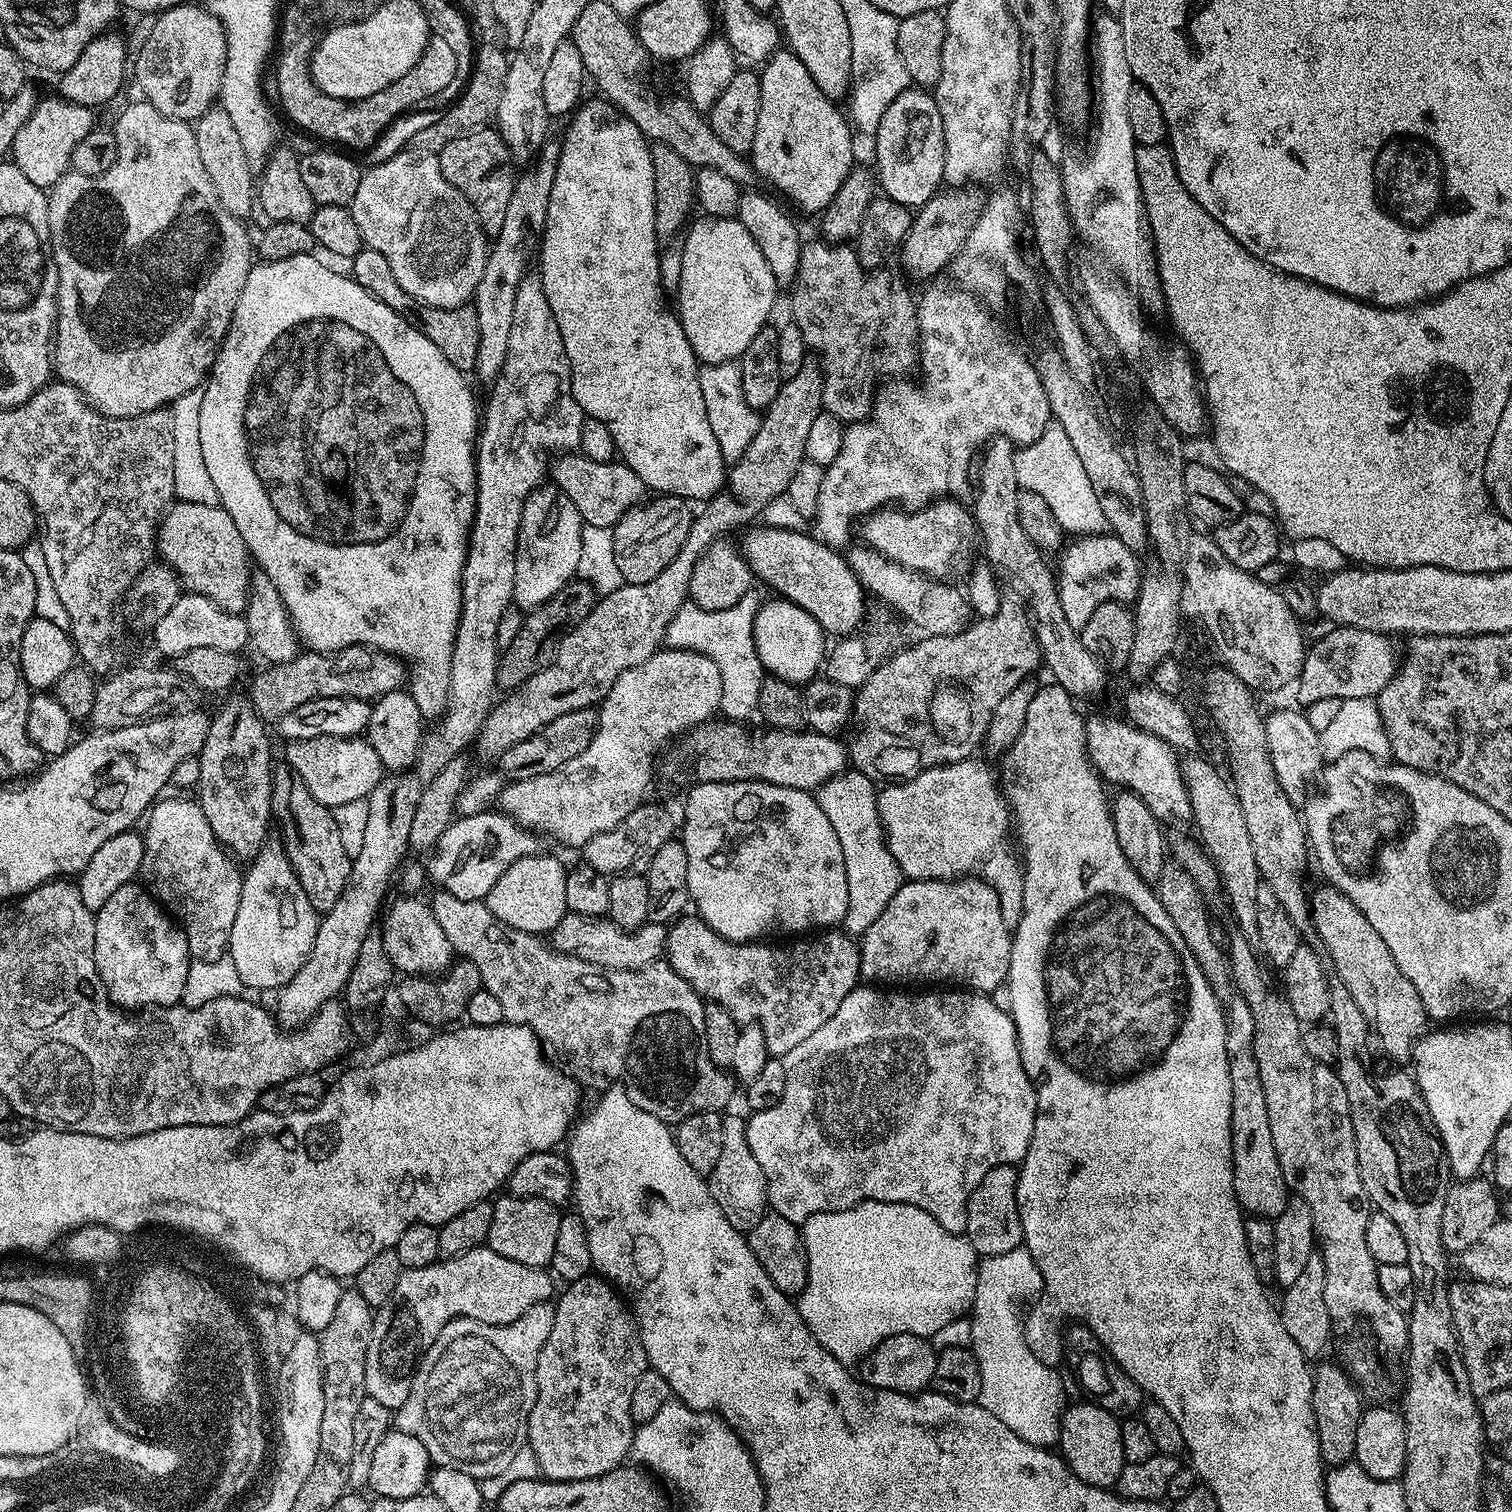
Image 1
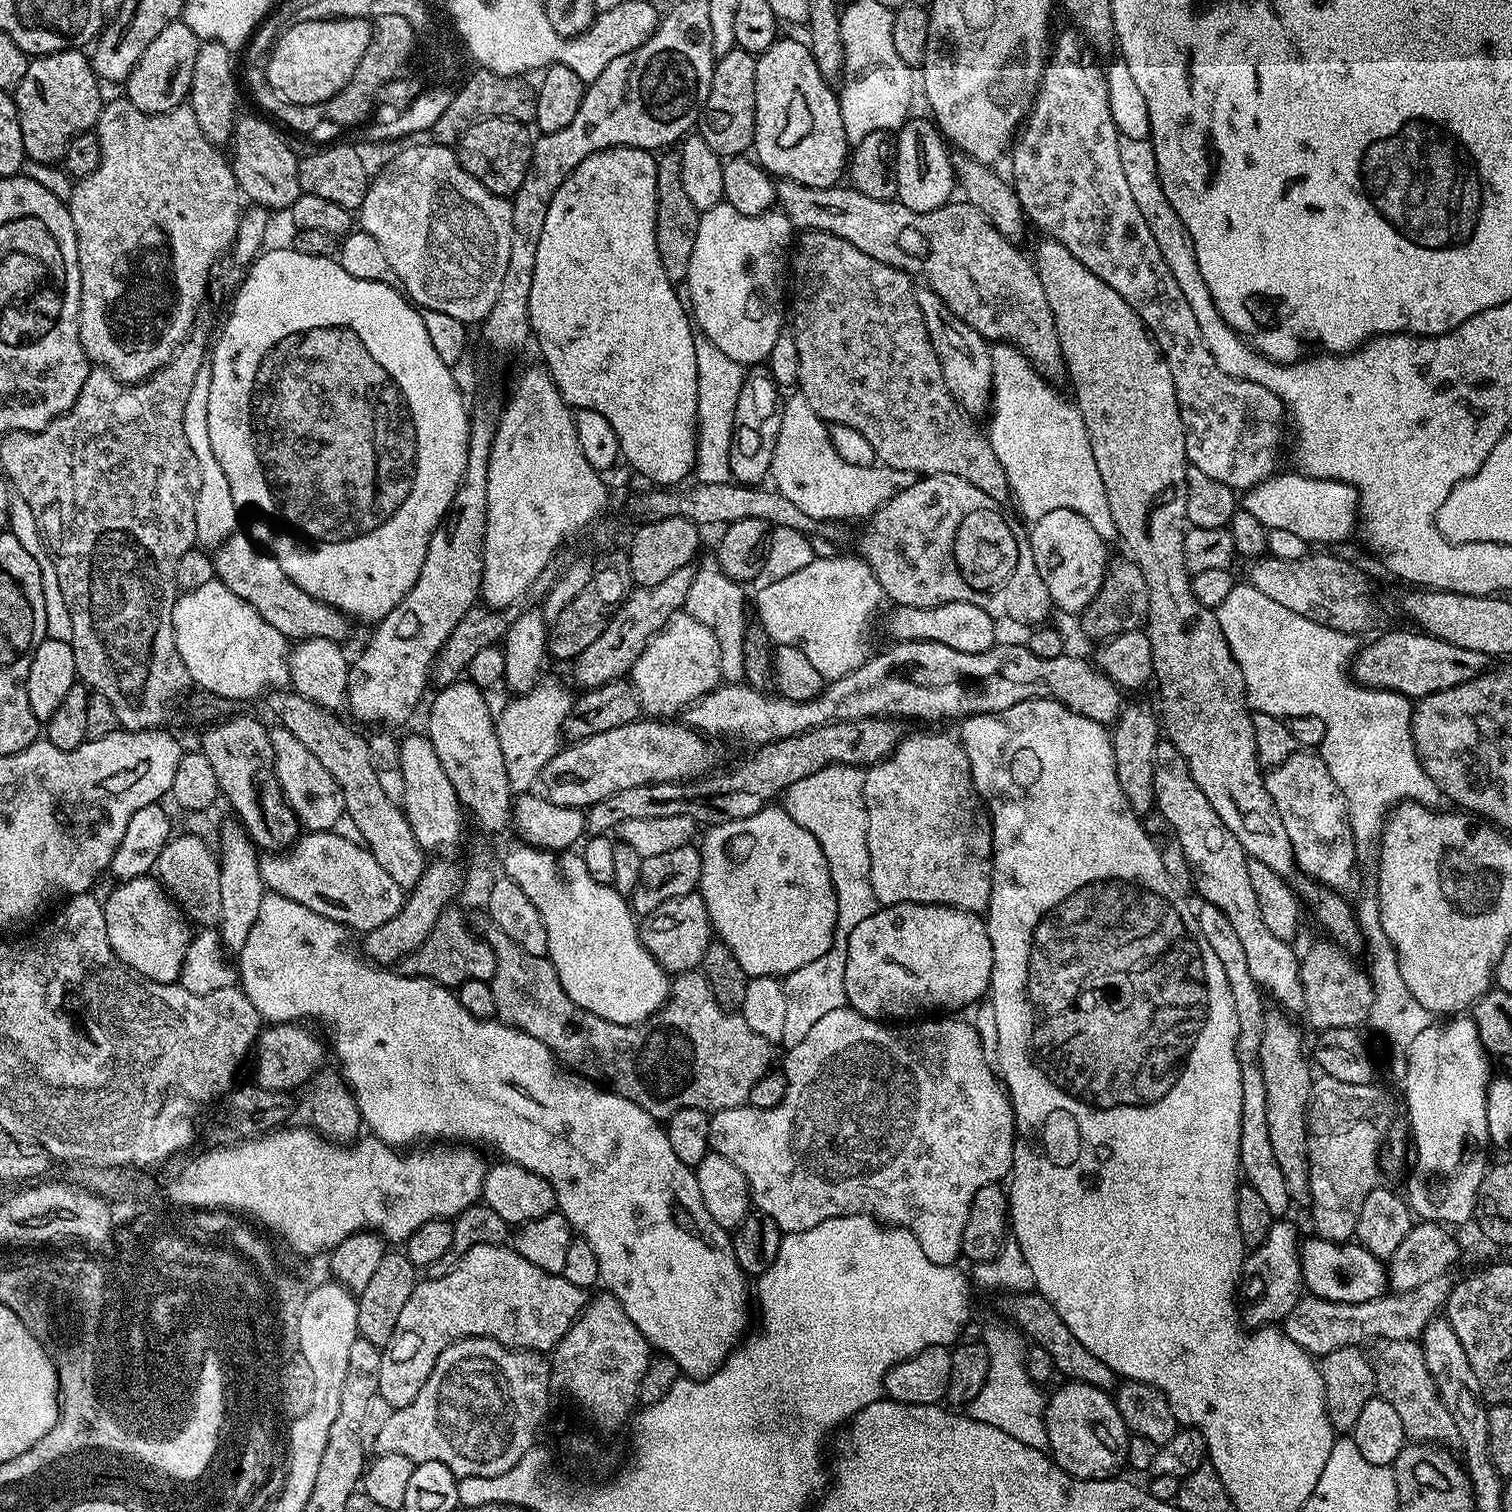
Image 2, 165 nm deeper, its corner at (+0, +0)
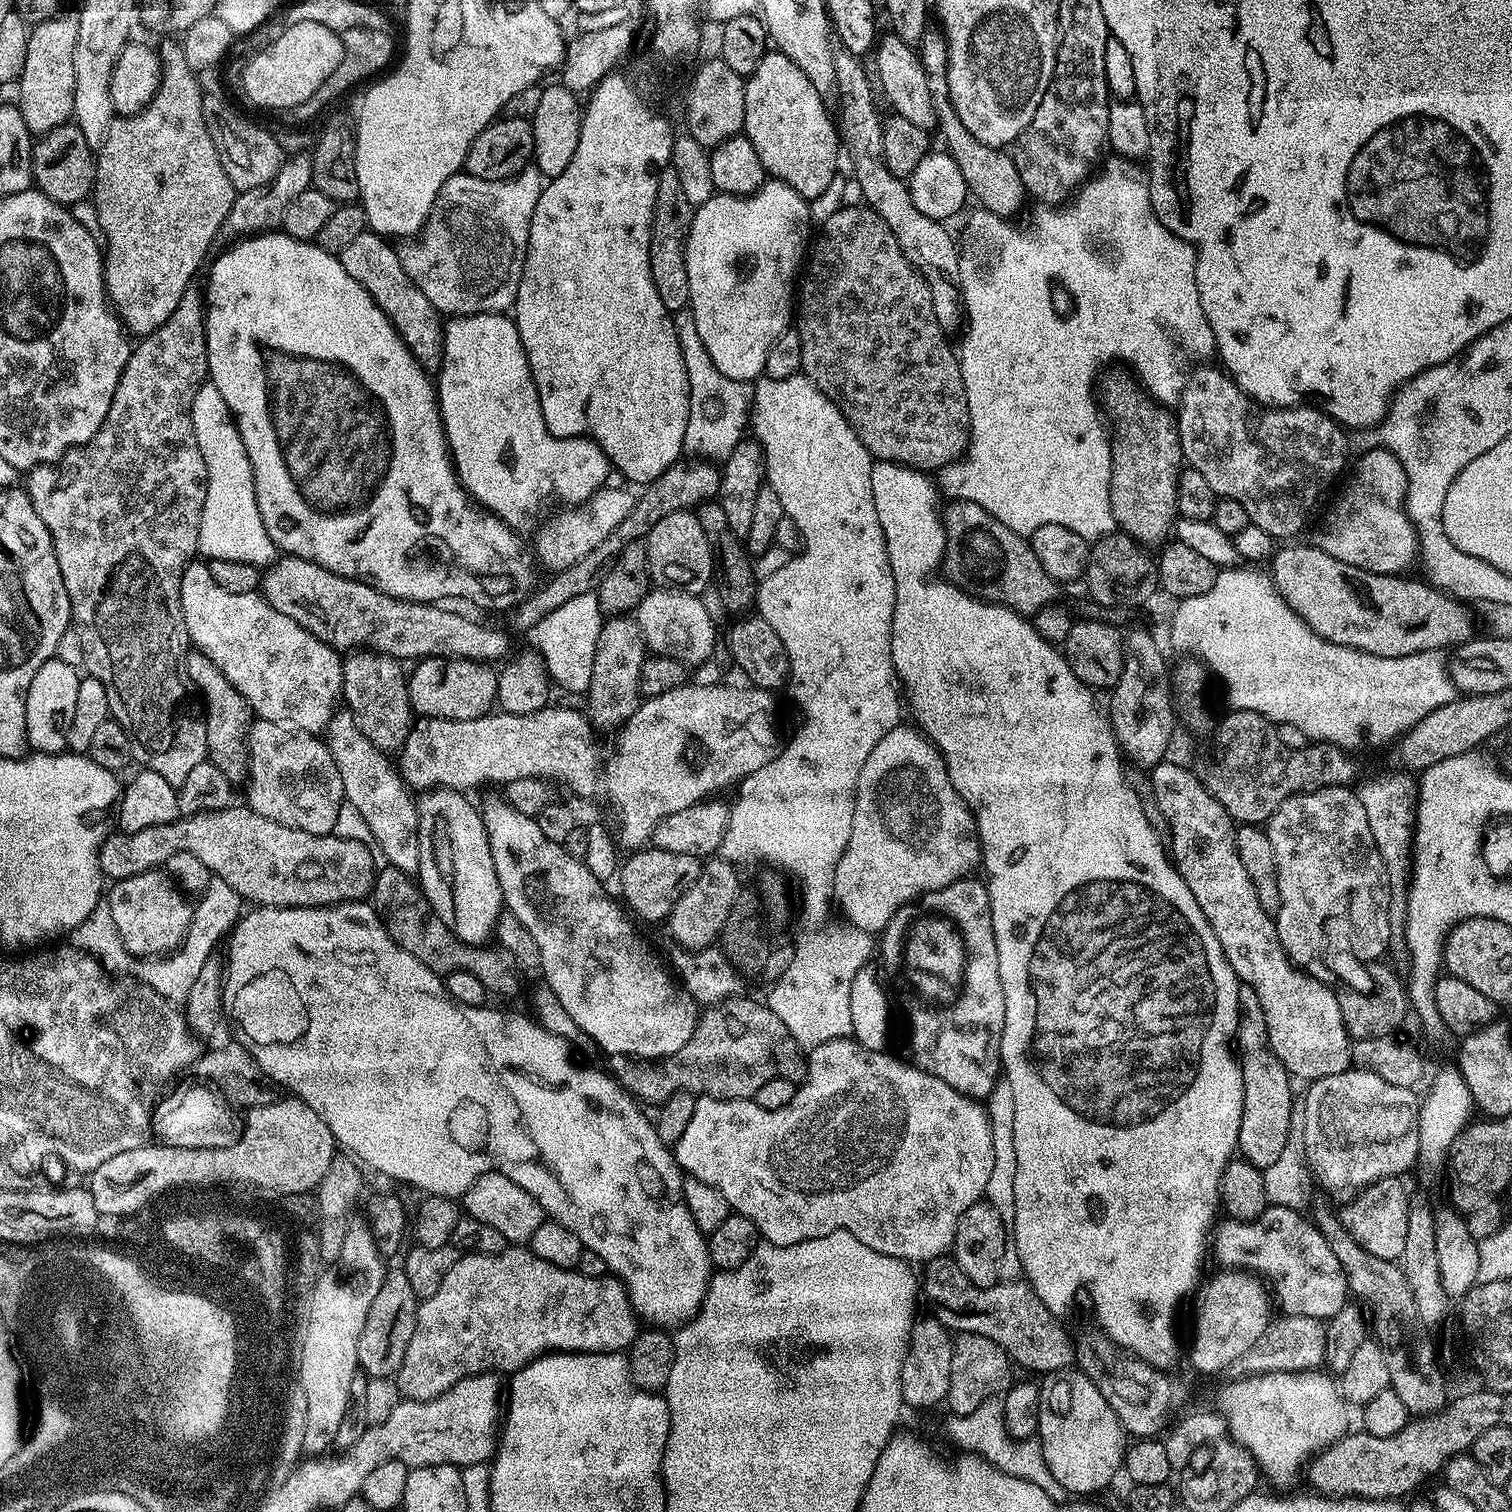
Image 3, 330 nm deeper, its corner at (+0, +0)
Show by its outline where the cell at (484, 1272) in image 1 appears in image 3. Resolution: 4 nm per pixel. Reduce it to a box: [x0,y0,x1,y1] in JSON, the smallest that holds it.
[394,1246,638,1400]

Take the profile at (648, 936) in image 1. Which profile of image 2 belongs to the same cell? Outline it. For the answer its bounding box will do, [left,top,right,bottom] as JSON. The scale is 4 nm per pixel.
[638,891,714,974]

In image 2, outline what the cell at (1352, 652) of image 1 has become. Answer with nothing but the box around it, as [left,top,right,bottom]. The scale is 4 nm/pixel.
[1350,632,1489,698]

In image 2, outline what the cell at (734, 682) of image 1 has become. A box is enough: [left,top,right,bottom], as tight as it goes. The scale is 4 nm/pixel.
[683,567,749,684]

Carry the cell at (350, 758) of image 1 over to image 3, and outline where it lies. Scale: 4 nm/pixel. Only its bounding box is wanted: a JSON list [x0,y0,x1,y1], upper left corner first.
[247,719,345,836]

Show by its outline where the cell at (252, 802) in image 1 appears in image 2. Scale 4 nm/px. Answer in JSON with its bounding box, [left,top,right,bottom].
[218,823,266,954]

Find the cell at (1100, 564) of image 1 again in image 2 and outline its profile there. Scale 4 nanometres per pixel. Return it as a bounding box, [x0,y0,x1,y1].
[1028,510,1110,616]

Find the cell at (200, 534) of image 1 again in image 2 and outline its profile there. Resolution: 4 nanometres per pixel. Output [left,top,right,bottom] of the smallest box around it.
[212,534,353,642]

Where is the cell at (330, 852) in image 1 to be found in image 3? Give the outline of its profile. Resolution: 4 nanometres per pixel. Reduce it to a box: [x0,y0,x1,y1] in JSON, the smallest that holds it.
[186,651,254,786]

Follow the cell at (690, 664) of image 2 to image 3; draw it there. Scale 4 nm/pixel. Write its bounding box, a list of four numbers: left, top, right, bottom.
[634,586,717,666]

